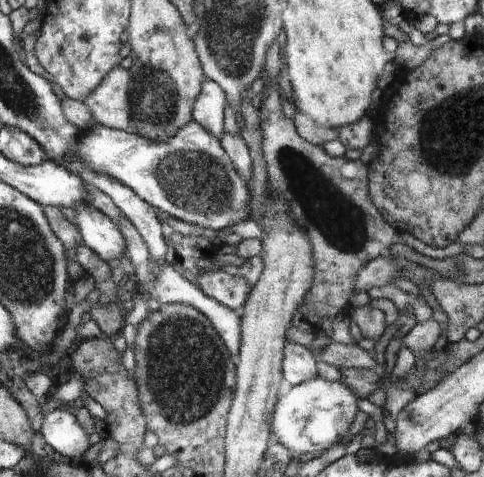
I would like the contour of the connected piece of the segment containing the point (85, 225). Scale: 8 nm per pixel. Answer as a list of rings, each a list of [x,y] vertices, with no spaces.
[[[78,205],[74,209],[77,216],[73,222],[78,226],[84,244],[105,262],[120,260],[128,248],[117,222],[91,205]]]

